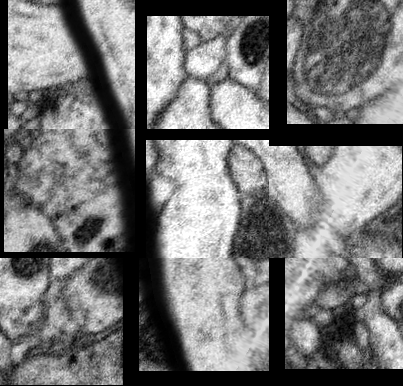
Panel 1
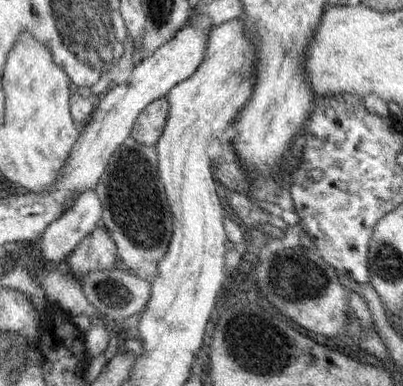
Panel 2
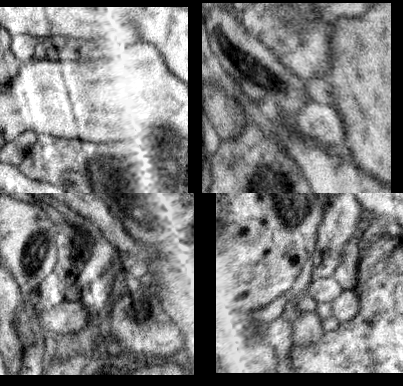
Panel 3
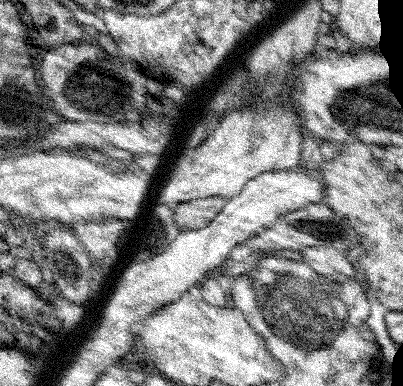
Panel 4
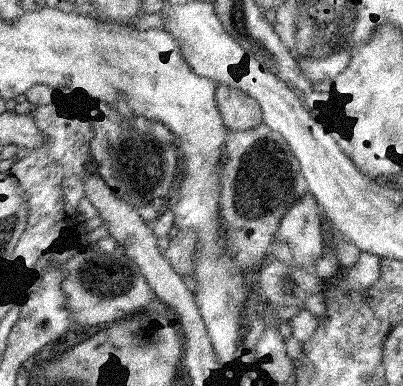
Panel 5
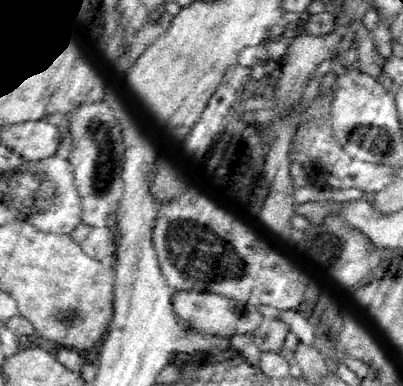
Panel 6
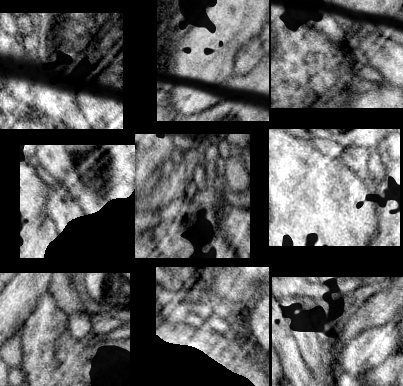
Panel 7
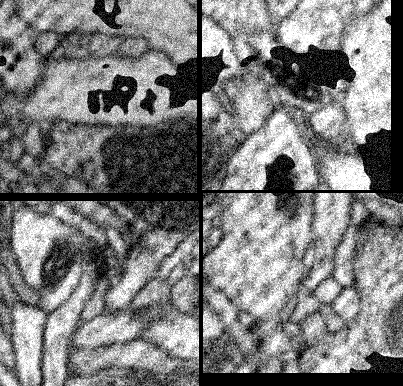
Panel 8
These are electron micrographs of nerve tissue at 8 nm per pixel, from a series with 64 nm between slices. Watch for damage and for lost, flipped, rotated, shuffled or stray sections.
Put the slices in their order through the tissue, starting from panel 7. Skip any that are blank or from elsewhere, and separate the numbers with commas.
7, 8, 3, 6, 5, 4, 2, 1

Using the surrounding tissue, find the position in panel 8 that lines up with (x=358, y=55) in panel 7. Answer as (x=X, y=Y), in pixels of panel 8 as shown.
(x=343, y=225)

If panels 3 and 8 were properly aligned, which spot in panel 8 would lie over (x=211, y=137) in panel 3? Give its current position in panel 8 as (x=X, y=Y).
(x=235, y=136)

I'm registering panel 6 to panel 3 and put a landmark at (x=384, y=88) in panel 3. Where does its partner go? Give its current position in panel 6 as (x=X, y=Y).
(x=41, y=270)

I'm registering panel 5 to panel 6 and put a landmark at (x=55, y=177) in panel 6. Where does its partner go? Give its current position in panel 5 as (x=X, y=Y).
(x=291, y=25)

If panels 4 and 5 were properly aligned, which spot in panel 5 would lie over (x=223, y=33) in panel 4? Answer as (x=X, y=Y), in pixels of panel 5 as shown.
(x=59, y=156)

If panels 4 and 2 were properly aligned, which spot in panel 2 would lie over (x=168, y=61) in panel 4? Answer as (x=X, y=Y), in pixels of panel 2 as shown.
(x=324, y=219)

